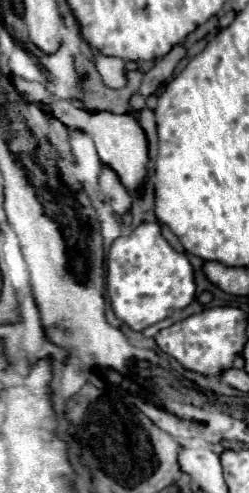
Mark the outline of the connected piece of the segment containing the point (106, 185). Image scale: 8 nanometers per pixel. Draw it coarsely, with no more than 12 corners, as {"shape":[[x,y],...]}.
{"shape":[[107,165],[99,175],[99,191],[115,213],[131,207],[131,193]]}

